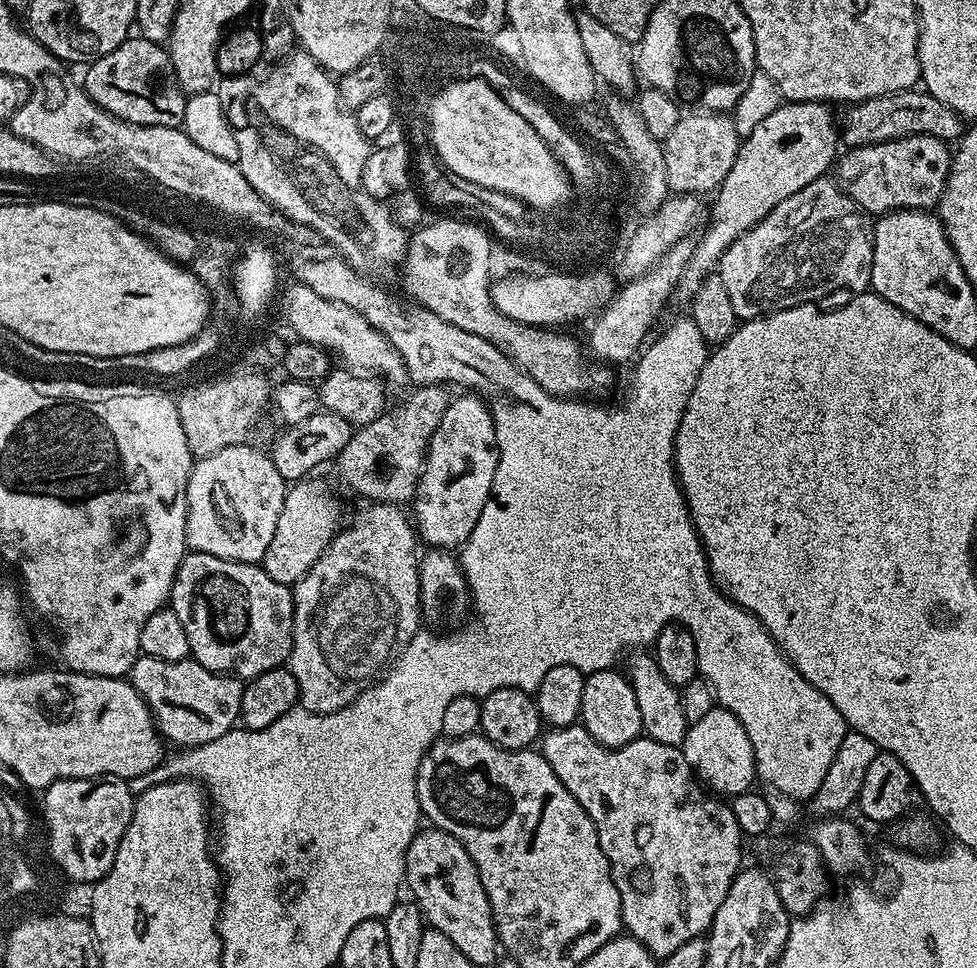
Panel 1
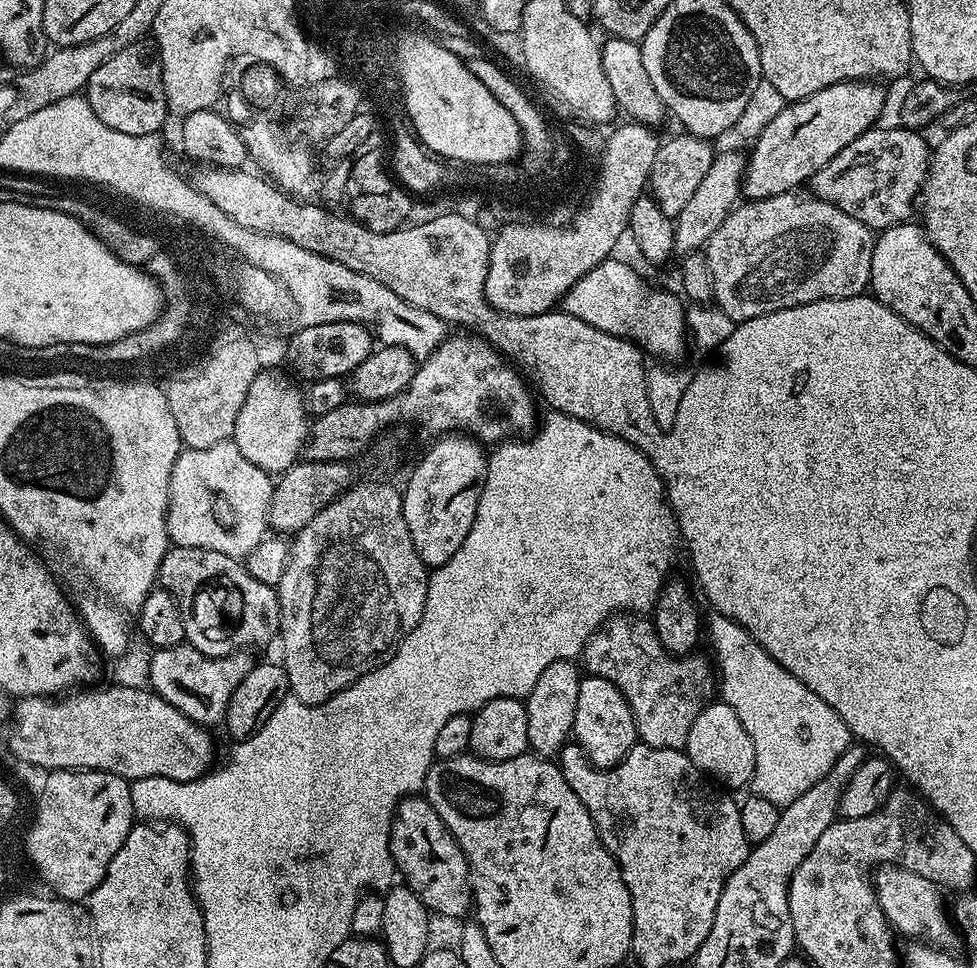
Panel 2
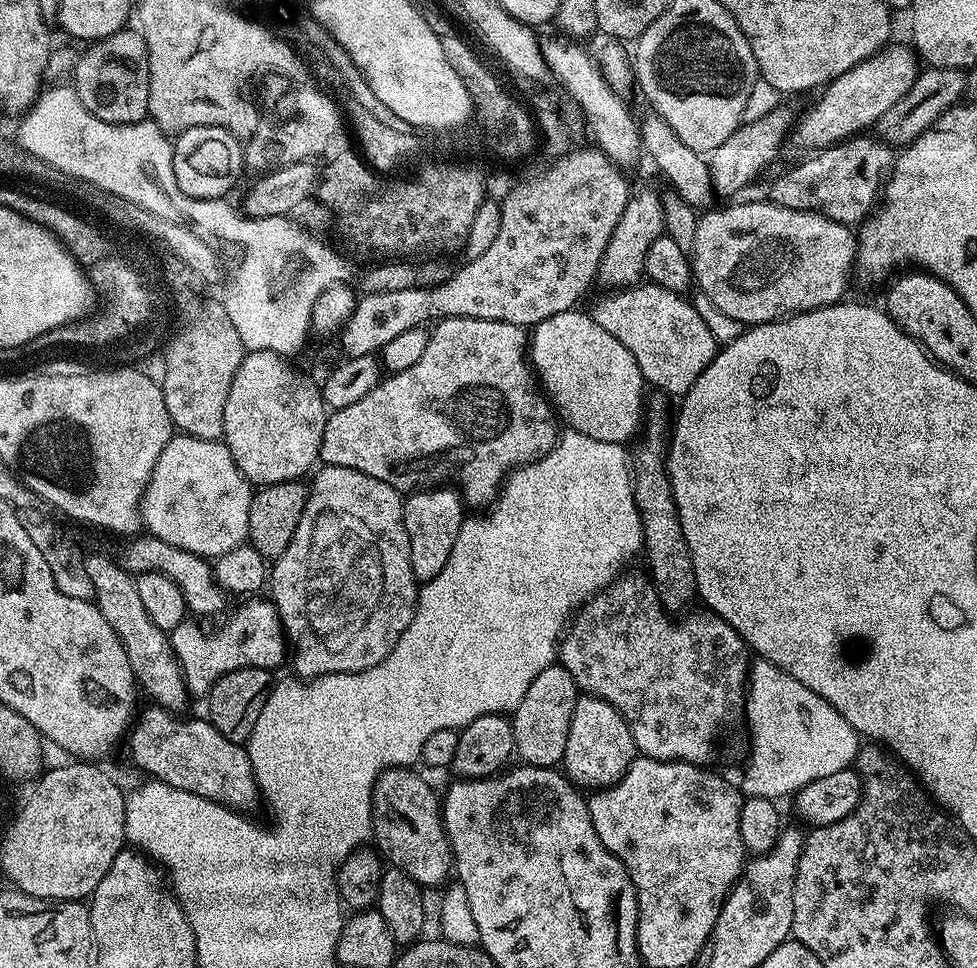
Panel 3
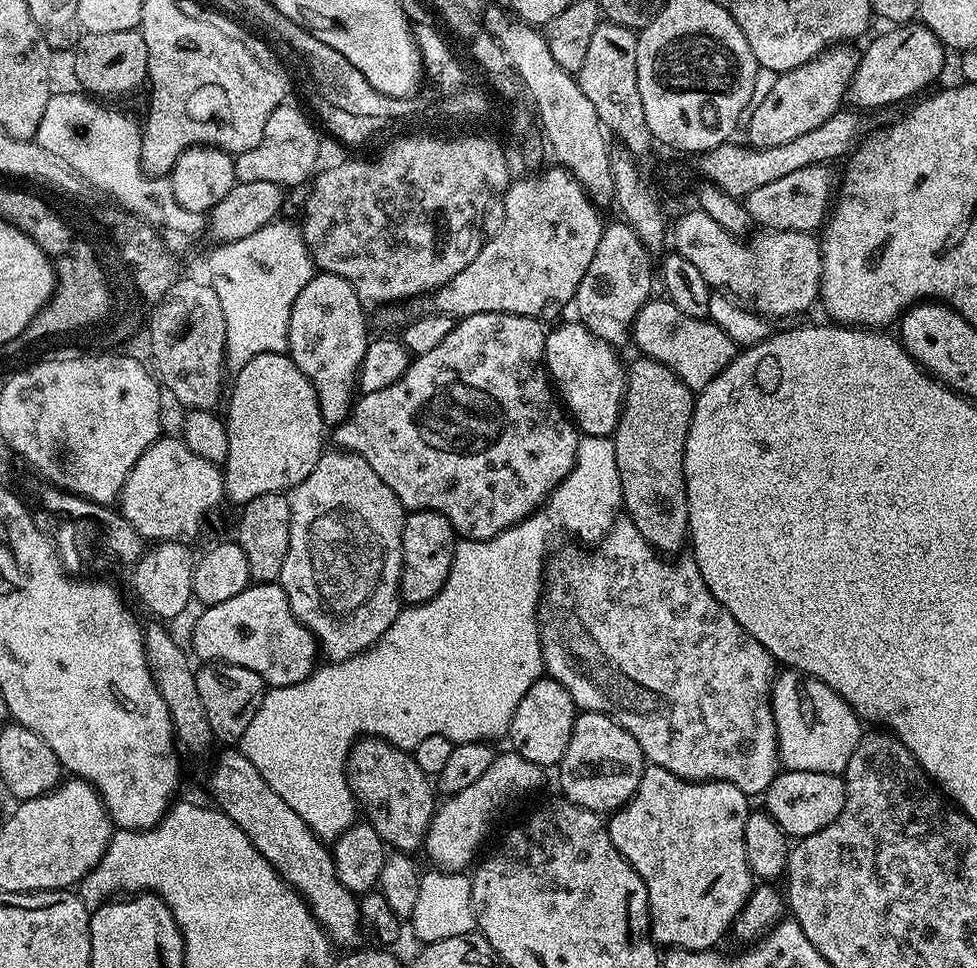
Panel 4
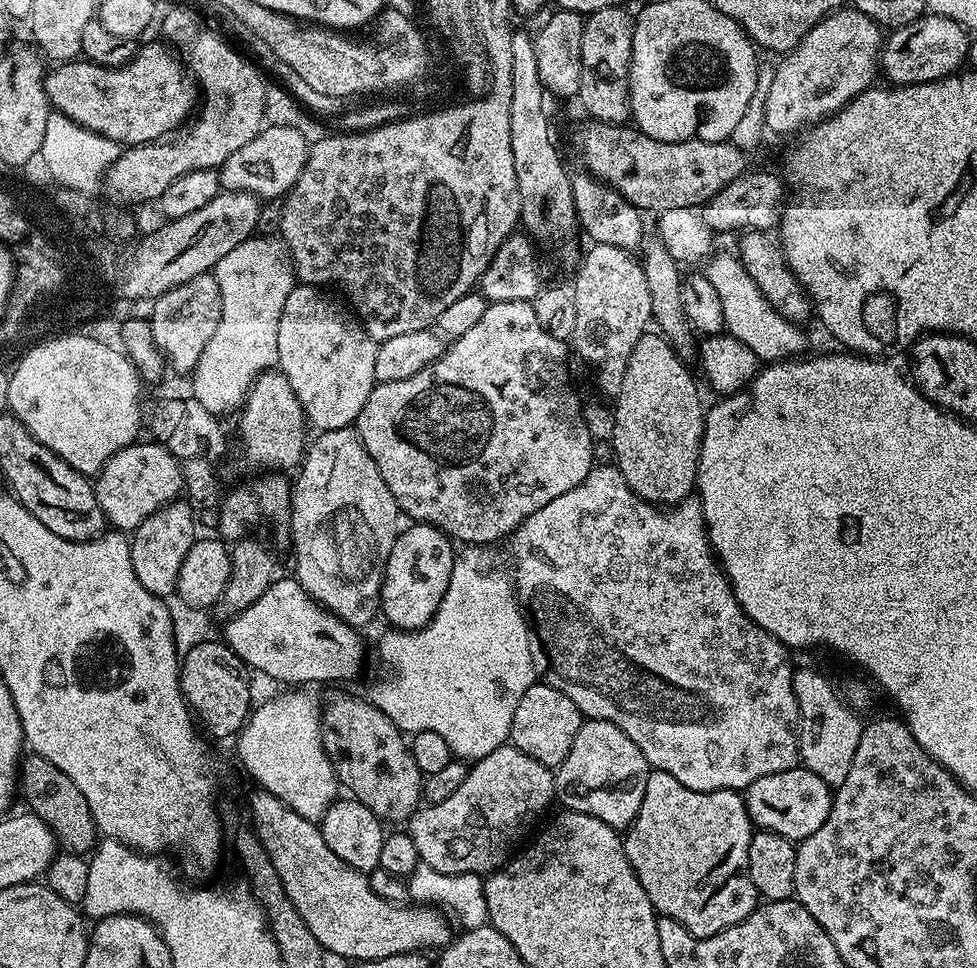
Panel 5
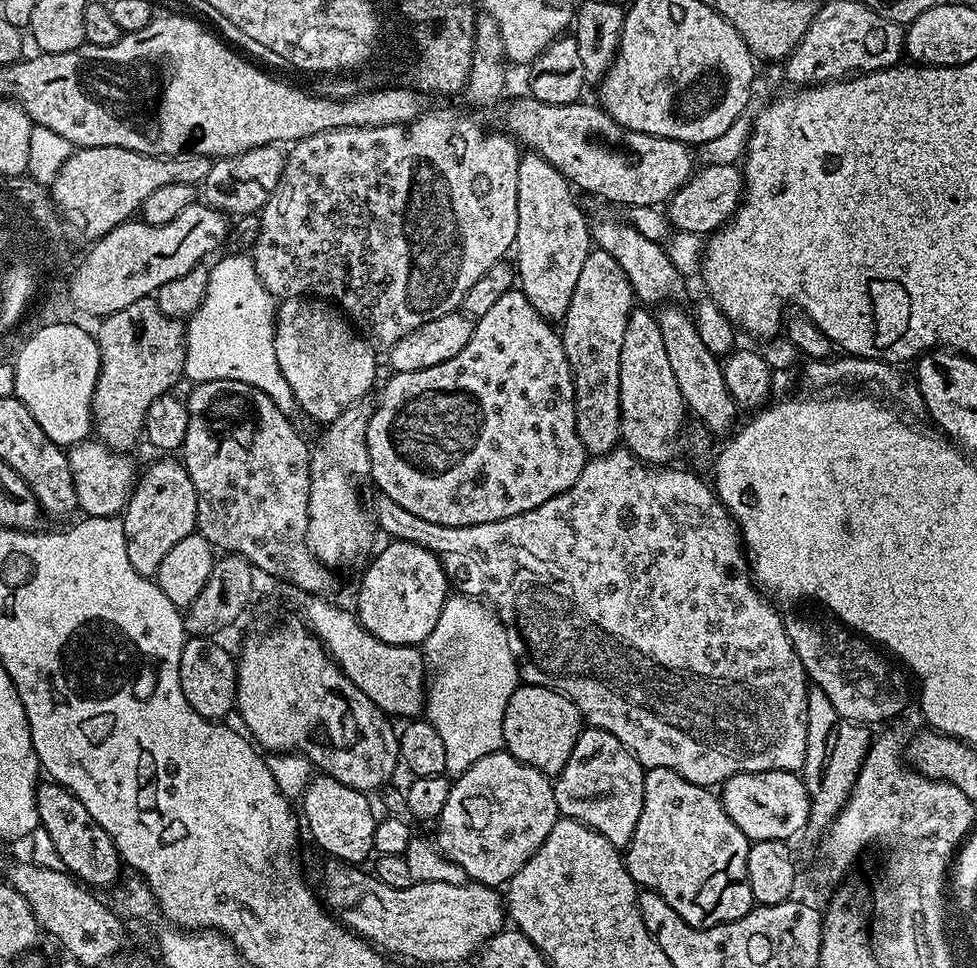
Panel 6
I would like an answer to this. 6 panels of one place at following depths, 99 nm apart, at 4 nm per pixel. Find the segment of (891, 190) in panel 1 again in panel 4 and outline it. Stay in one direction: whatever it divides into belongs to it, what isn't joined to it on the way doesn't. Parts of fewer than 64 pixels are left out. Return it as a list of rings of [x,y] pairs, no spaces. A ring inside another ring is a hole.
[[[815,164],[794,170],[794,174],[786,174],[786,178],[777,178],[767,186],[758,186],[758,190],[746,198],[753,225],[773,232],[815,233],[823,225],[834,200],[832,170],[829,165]]]

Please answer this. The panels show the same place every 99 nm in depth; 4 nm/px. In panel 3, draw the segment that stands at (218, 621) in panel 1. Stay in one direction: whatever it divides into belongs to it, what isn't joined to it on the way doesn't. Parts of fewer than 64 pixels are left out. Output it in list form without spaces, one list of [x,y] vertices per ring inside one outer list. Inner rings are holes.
[[[147,534],[137,535],[131,544],[132,549],[118,560],[125,571],[131,574],[157,572],[173,580],[182,590],[188,611],[193,617],[212,616],[223,610],[226,593],[217,584],[213,565],[205,557],[190,554],[178,546],[170,546],[170,542],[162,542],[162,538]]]

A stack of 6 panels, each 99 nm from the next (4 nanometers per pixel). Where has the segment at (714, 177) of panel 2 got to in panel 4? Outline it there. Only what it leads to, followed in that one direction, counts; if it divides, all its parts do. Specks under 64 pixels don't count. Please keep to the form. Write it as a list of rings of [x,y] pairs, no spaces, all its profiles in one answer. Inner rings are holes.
[[[833,46],[827,48],[810,62],[798,66],[789,72],[777,75],[774,90],[762,101],[762,106],[754,110],[746,126],[747,143],[754,148],[782,146],[782,142],[791,142],[801,134],[822,126],[835,114],[841,111],[840,104],[849,95],[856,68],[860,65],[857,49],[852,46]]]

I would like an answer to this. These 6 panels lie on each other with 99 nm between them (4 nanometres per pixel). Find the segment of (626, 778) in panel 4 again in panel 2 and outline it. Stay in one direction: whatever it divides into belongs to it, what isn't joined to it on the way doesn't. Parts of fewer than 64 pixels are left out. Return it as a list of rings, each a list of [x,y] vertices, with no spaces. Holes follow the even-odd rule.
[[[585,675],[578,686],[578,710],[572,736],[595,768],[613,768],[638,742],[634,714],[618,686],[601,676]]]

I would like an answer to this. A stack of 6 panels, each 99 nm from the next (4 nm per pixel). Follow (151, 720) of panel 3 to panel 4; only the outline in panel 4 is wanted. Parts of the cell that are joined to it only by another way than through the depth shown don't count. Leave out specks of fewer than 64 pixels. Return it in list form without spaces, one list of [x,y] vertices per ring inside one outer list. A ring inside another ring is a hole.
[[[224,750],[208,776],[208,788],[216,799],[215,807],[227,812],[242,834],[246,834],[260,851],[262,858],[270,862],[273,872],[277,872],[308,903],[308,909],[329,941],[333,945],[354,943],[360,936],[360,924],[362,928],[360,905],[354,893],[336,876],[336,863],[332,861],[329,845],[317,838],[306,822],[282,802],[270,782],[258,774],[258,766],[239,750]]]

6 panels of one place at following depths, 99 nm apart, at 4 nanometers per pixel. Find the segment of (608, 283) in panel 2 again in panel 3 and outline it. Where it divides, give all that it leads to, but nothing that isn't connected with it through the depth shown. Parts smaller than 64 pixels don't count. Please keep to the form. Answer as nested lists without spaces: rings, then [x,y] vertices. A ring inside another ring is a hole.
[[[641,282],[631,288],[621,288],[609,291],[593,308],[590,308],[590,315],[595,327],[605,332],[613,341],[616,340],[621,349],[635,362],[636,371],[641,377],[644,376],[656,388],[669,392],[675,398],[683,398],[698,382],[698,374],[710,366],[718,351],[718,342],[714,334],[710,334],[710,326],[698,314],[695,303],[685,298],[681,293],[671,292],[662,286],[651,282]]]

